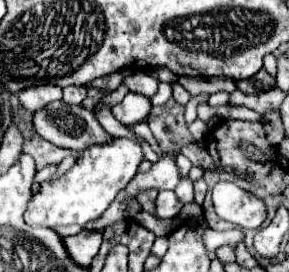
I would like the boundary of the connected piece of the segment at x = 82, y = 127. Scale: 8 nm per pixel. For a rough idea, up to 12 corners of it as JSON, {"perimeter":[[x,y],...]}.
{"perimeter":[[62,100],[32,114],[36,132],[84,152],[114,140],[94,112]]}

